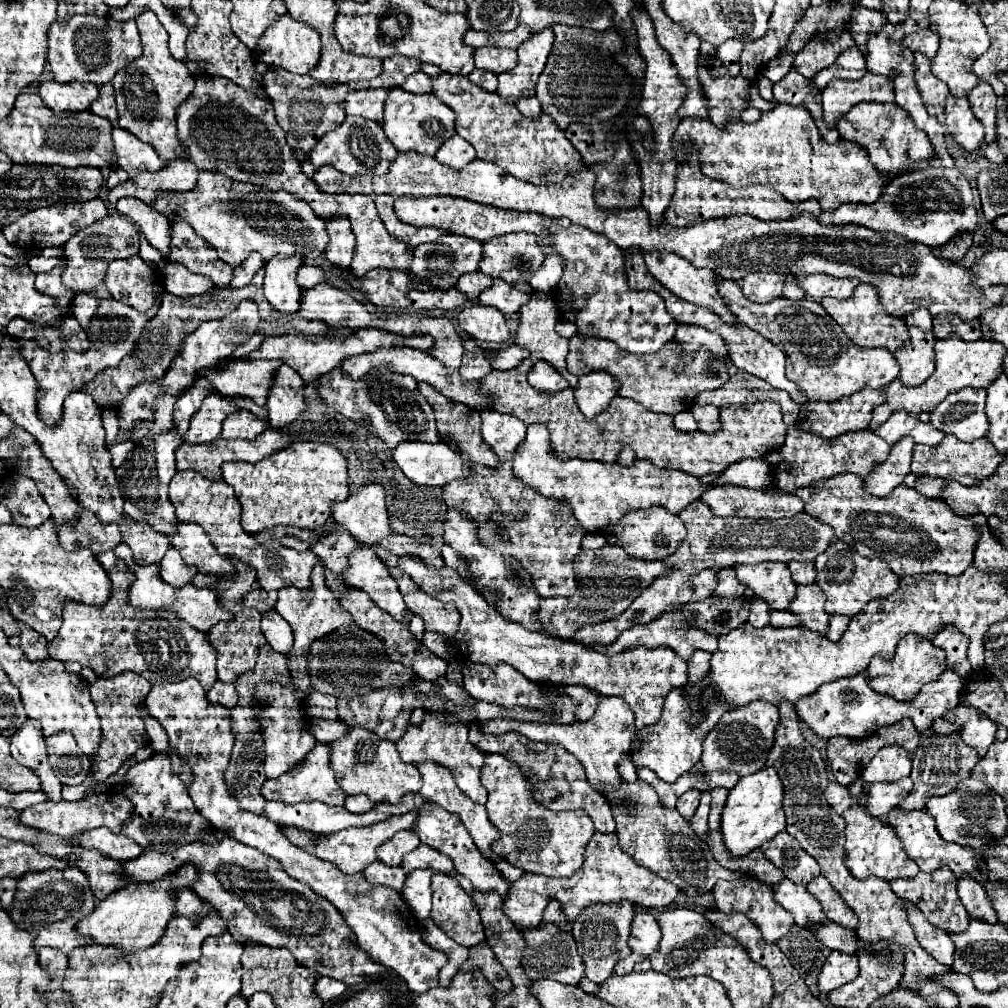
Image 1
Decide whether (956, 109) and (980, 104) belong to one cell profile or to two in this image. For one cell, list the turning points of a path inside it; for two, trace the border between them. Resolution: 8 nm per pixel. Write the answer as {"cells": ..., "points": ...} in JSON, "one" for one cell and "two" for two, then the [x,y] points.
{"cells":"two","points":[[968,99],[971,103],[971,110],[973,111],[975,118],[979,120],[979,122],[983,125],[984,139]]}

